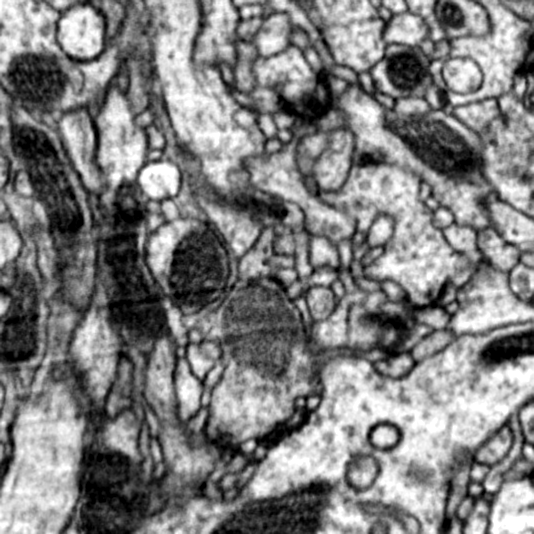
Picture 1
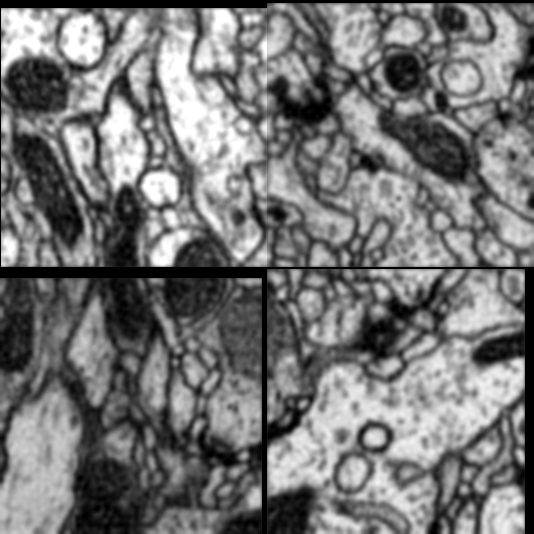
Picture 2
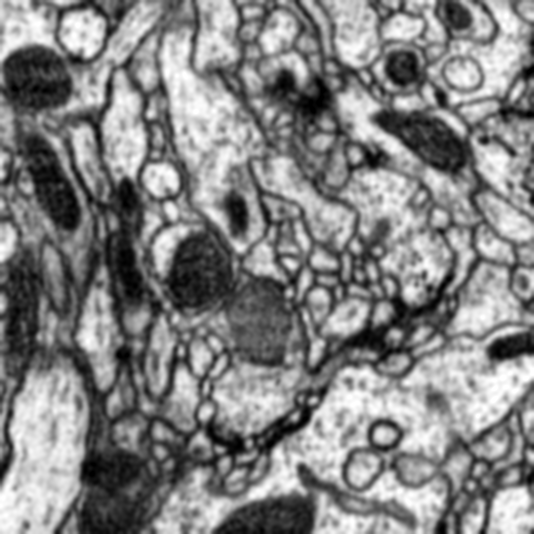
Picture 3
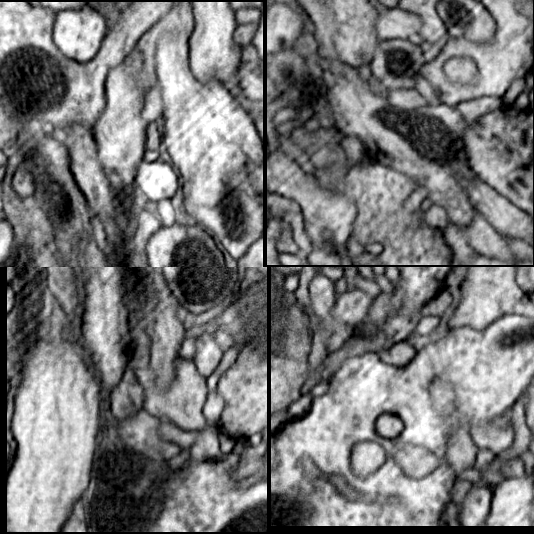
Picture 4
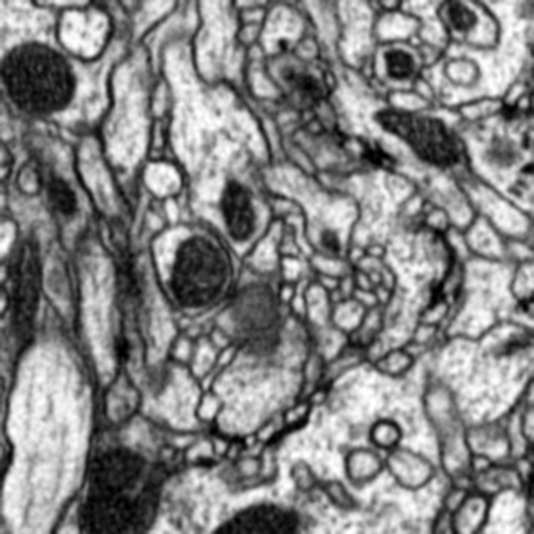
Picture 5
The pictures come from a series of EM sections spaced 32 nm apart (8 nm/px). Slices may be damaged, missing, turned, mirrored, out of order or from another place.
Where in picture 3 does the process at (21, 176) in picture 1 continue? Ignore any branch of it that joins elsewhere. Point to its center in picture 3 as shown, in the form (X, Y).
(27, 185)

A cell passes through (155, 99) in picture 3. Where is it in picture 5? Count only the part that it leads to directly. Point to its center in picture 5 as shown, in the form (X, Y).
(162, 100)

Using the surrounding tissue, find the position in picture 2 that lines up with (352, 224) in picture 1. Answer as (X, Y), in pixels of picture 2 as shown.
(351, 227)

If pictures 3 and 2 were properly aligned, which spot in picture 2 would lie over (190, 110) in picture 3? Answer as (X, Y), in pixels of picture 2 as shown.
(190, 117)

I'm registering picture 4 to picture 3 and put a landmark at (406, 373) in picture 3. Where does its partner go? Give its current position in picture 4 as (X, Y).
(410, 364)

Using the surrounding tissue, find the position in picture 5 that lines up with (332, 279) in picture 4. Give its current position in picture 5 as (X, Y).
(328, 288)

